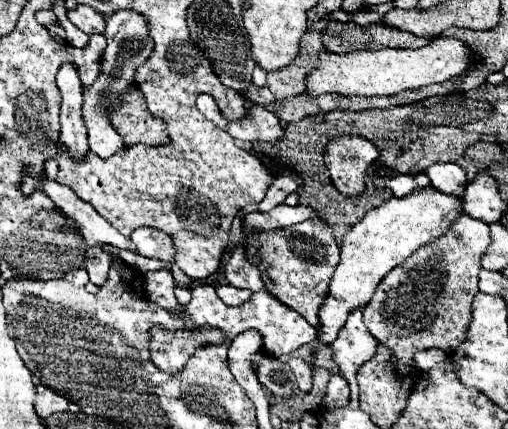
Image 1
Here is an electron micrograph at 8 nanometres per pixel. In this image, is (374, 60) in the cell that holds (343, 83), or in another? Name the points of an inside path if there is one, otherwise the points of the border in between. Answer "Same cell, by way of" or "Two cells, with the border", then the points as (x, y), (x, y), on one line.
Same cell, by way of (360, 72)

